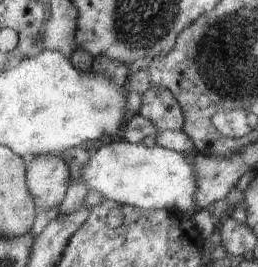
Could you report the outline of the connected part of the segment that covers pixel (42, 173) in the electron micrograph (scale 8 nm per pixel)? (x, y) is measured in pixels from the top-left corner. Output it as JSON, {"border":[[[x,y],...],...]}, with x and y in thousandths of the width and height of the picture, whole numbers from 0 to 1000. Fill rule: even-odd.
{"border":[[[155,581],[120,592],[105,614],[109,708],[124,742],[167,753],[186,790],[229,775],[267,700],[267,633],[236,581]]]}

